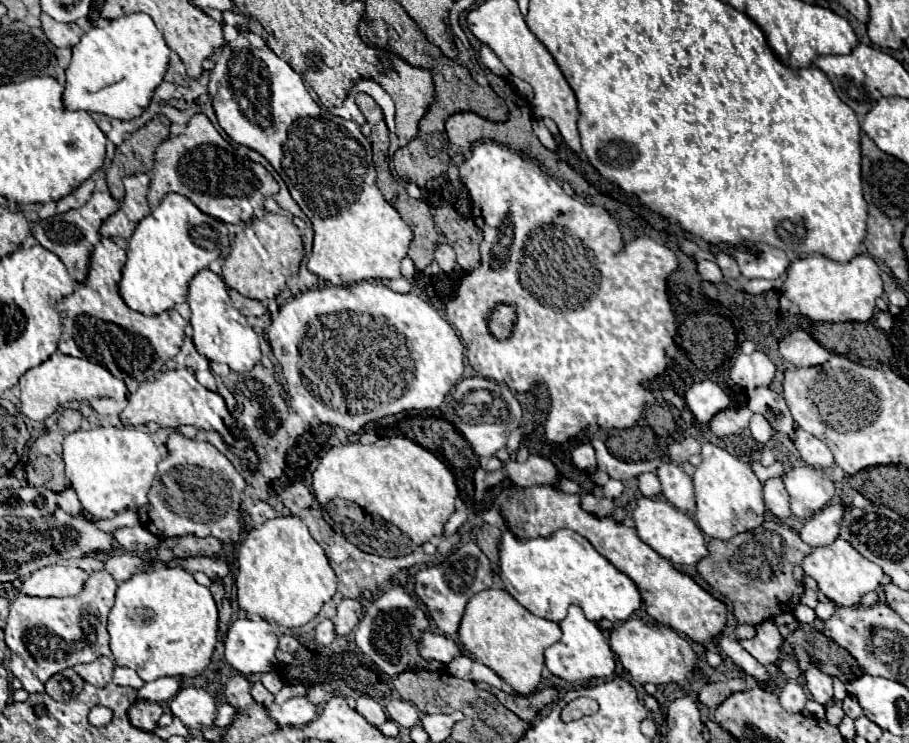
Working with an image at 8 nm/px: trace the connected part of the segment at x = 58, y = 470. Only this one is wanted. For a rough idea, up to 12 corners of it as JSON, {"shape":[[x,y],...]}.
{"shape":[[62,432],[30,446],[26,480],[54,492],[70,486],[64,476]]}

